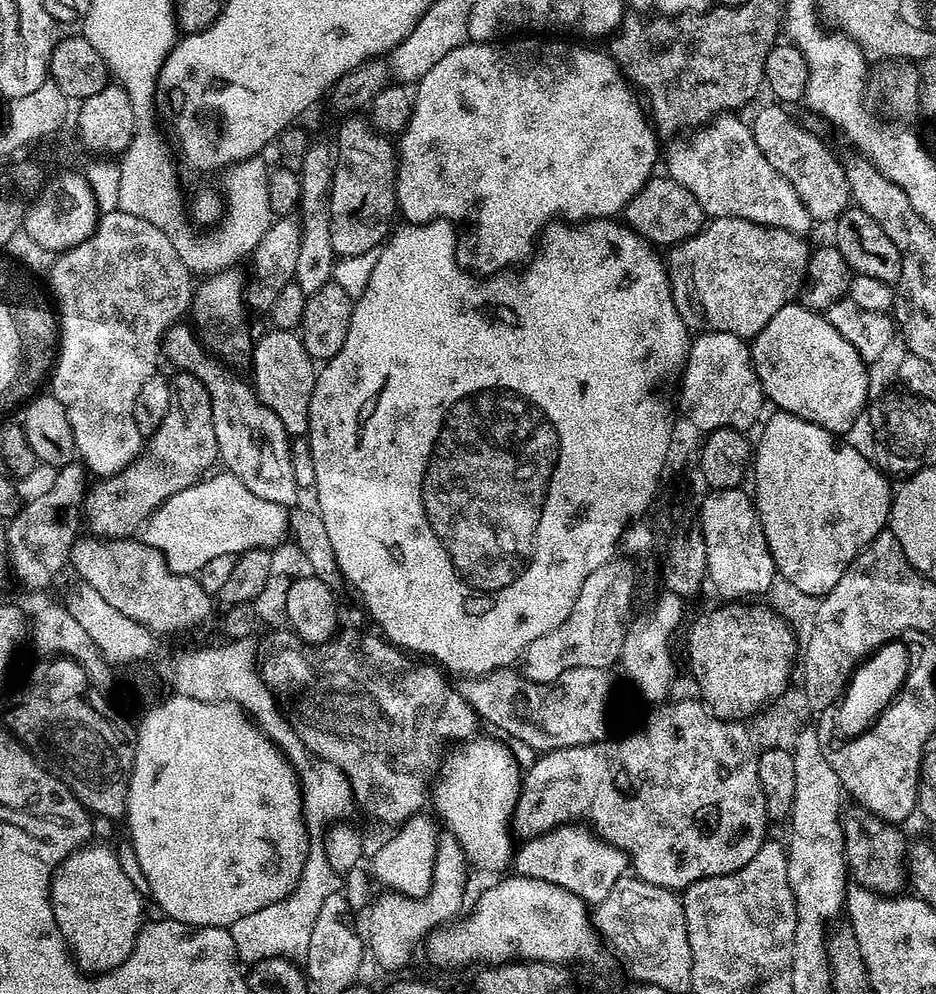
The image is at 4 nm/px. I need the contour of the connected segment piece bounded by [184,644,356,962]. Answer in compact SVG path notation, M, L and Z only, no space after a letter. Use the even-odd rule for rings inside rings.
M216 644L208 646L208 664L204 664L204 660L192 660L192 650L184 653L188 657L188 672L192 672L188 688L204 688L204 684L212 684L212 688L216 688L216 680L220 680L220 696L228 696L228 701L239 704L267 739L284 753L296 772L303 798L304 820L311 834L302 874L287 898L270 906L262 906L262 910L254 910L254 914L246 914L246 918L238 918L238 922L230 925L230 931L234 938L236 955L241 961L255 962L271 956L280 956L293 962L303 961L309 949L314 920L322 902L341 887L340 874L328 864L324 835L332 824L346 818L346 815L355 810L352 787L338 766L326 762L325 759L318 759L291 728L271 690L262 679L258 656L216 656ZM208 668L212 668L212 672L220 672L220 676L212 676L212 680L196 680L196 672L200 672L200 676L208 676Z

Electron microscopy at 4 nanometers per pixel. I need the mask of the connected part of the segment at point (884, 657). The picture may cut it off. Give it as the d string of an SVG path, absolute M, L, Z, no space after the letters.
M902 640L888 641L869 655L849 677L849 682L845 687L844 695L840 698L836 706L836 720L834 719L835 727L838 732L842 732L842 736L851 738L860 736L865 729L872 726L873 722L888 707L890 702L894 700L896 693L899 692L901 685L904 684L905 674L908 672L908 647Z

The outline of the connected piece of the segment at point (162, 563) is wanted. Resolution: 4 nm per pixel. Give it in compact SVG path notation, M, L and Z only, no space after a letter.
M78 538L72 543L68 552L69 565L73 567L83 583L95 588L100 596L116 610L120 610L130 619L147 627L152 633L174 634L190 630L206 621L212 612L211 593L202 590L199 579L195 575L180 576L172 572L160 551L138 538L104 541L100 538Z

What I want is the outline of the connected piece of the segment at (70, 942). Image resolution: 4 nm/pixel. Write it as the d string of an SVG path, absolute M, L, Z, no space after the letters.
M95 844L71 852L52 873L50 885L54 922L58 922L76 967L85 974L109 972L126 962L140 933L140 915L144 912L140 892L124 873L119 858L110 849Z

